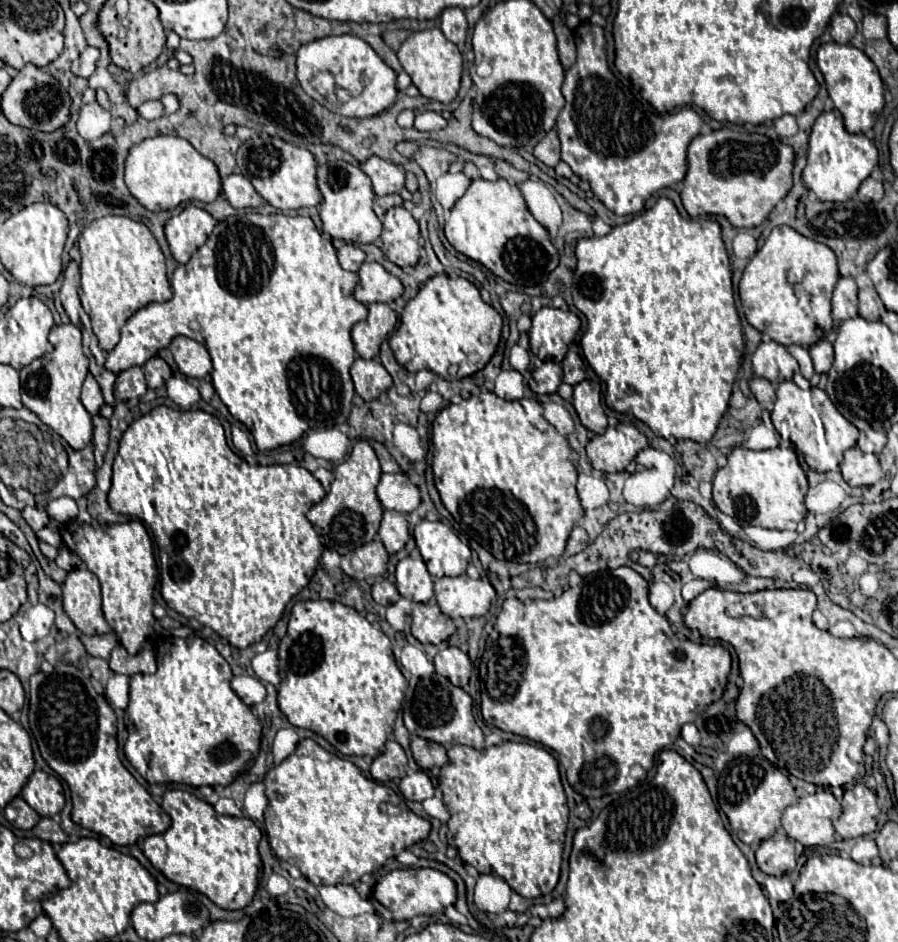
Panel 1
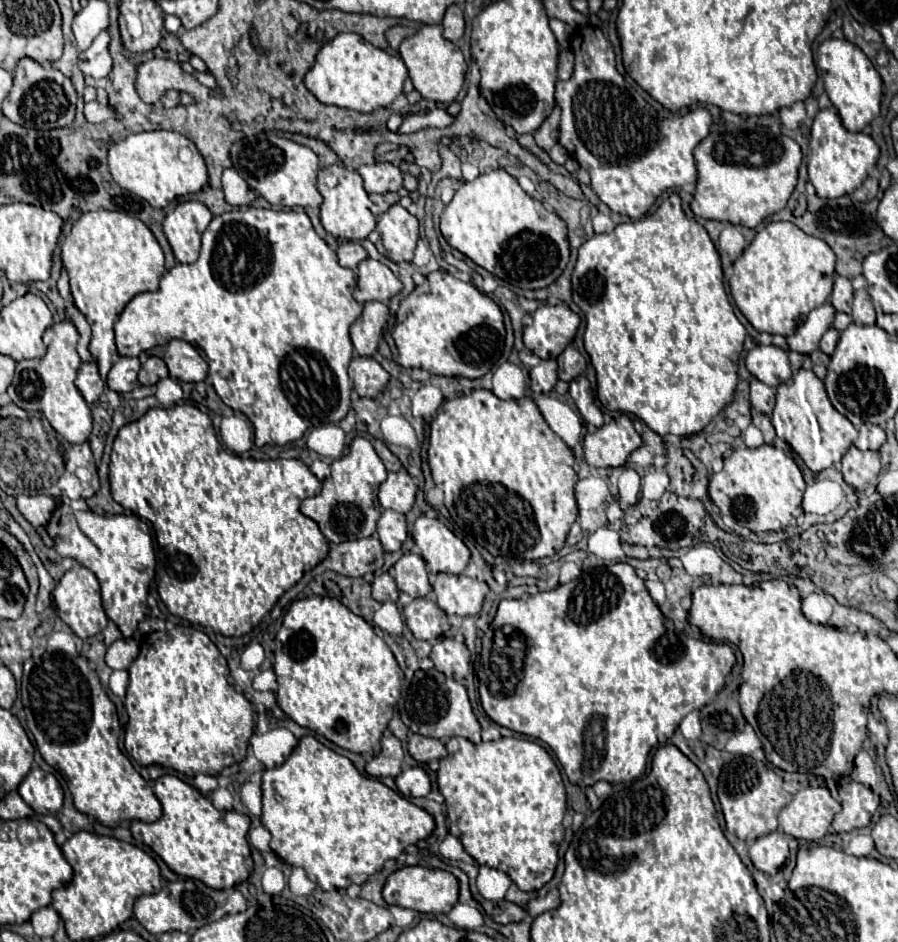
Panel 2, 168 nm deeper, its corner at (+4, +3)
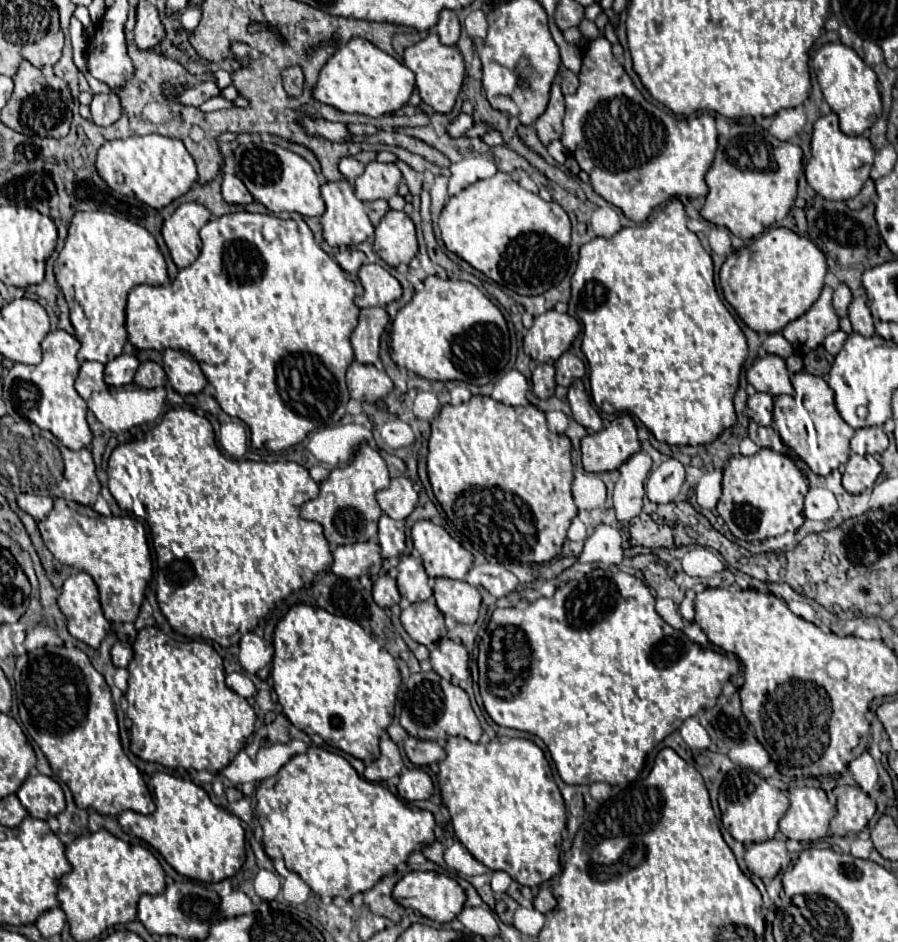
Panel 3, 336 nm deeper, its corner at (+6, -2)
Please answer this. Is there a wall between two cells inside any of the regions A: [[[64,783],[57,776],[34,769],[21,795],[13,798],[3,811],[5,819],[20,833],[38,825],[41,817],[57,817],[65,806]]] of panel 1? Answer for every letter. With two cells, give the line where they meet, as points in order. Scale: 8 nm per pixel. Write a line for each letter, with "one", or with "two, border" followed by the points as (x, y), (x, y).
A: two, border (22, 795), (22, 798), (41, 816)

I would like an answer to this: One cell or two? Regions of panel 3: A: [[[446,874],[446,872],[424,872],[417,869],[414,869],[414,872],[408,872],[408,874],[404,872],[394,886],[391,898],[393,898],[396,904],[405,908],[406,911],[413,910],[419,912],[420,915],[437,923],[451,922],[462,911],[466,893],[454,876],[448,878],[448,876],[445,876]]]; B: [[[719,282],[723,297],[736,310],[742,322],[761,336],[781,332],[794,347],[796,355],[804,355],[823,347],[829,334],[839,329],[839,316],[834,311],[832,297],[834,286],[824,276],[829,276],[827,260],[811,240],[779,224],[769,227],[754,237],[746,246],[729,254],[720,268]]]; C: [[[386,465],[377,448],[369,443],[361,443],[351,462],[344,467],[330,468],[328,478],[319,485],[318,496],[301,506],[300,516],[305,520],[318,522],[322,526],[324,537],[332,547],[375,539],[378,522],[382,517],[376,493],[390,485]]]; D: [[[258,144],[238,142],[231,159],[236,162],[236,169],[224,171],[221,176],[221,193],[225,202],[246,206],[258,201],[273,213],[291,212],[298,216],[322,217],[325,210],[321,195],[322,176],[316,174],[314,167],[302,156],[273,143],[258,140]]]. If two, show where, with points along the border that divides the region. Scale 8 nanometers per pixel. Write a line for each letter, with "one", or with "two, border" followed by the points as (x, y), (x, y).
A: one
B: two, border (826, 282), (813, 303), (798, 317), (790, 321), (781, 330), (781, 333)
C: one
D: two, border (233, 171), (243, 185), (255, 199)

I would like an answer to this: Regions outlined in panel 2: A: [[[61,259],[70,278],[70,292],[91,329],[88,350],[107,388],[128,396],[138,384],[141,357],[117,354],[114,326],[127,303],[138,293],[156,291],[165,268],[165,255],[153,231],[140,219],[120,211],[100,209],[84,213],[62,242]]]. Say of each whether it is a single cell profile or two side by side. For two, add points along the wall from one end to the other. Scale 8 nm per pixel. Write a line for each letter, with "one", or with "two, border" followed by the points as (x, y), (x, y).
A: two, border (118, 355), (113, 359), (105, 379)

